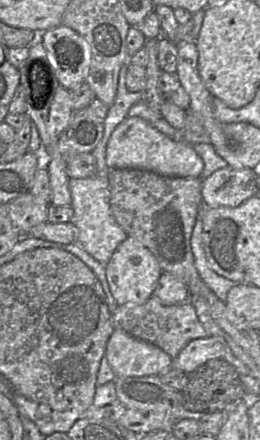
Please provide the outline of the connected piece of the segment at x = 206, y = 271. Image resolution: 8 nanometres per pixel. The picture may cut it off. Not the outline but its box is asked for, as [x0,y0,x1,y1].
[190,202,238,302]

